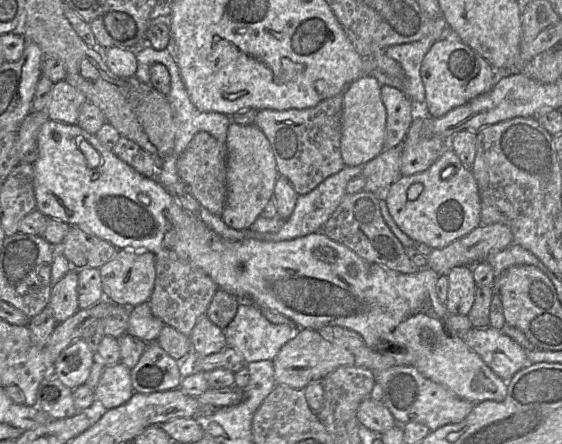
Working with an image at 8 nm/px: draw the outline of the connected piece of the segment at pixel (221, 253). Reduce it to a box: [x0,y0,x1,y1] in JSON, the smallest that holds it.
[33,119,507,404]

